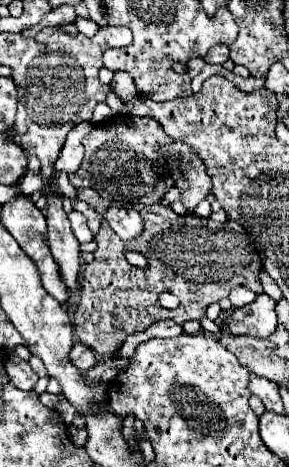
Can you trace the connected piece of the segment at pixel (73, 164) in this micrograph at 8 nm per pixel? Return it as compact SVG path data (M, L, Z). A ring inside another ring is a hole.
M83 121L81 125L75 125L75 129L69 131L65 145L55 161L55 169L57 171L65 171L65 173L75 173L79 169L79 165L83 163L83 137L93 129L93 123Z

